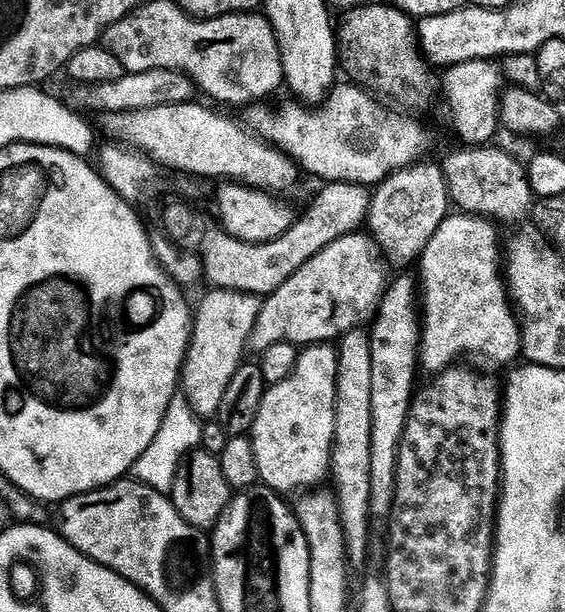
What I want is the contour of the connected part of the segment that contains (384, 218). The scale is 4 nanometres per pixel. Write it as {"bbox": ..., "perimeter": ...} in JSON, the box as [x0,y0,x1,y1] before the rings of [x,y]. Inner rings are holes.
{"bbox":[369,162,451,266],"perimeter":[[[421,162],[383,180],[373,192],[369,232],[391,265],[405,266],[422,255],[437,227],[451,212],[450,195],[440,165]]]}

